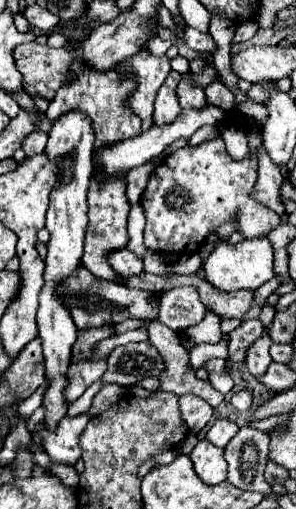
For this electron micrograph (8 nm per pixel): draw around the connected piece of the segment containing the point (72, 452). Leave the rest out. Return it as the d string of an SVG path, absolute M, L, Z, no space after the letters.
M89 415L63 417L63 421L57 425L55 431L47 431L43 425L39 425L43 447L53 463L75 465L81 459L83 451L79 447L79 435L83 433L87 421Z

